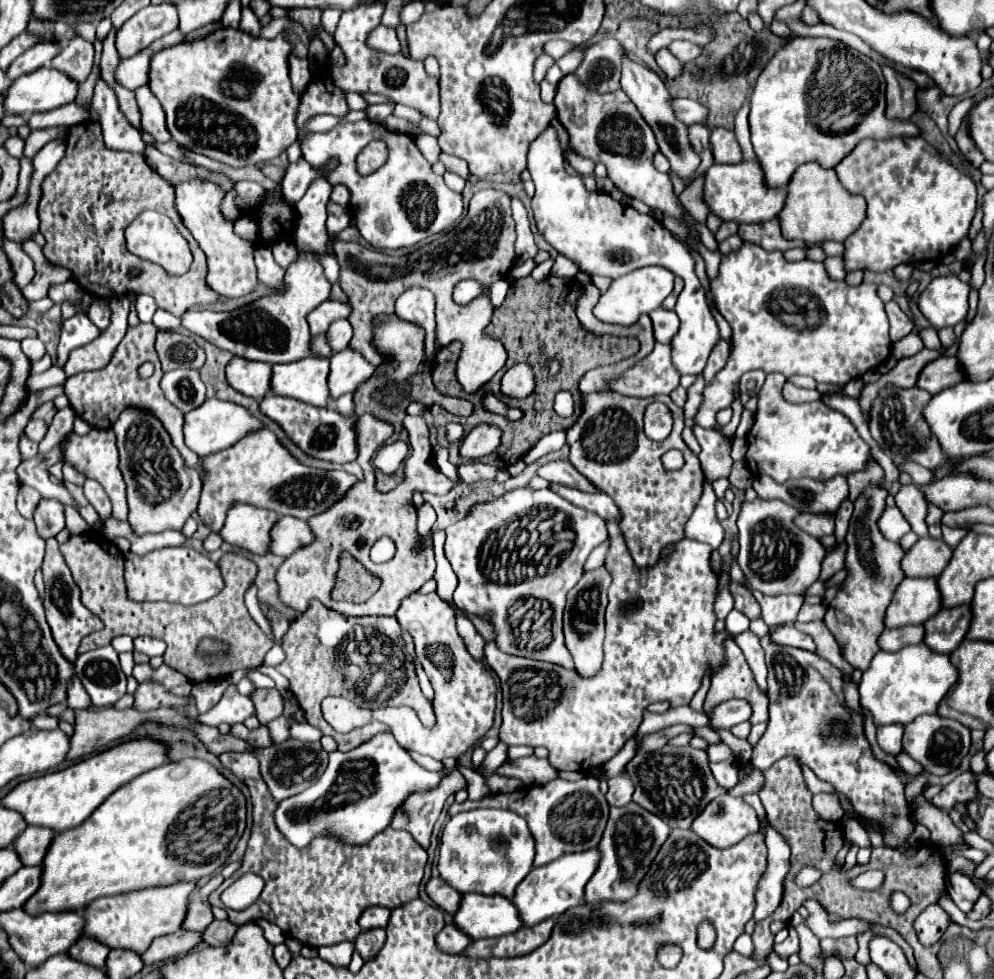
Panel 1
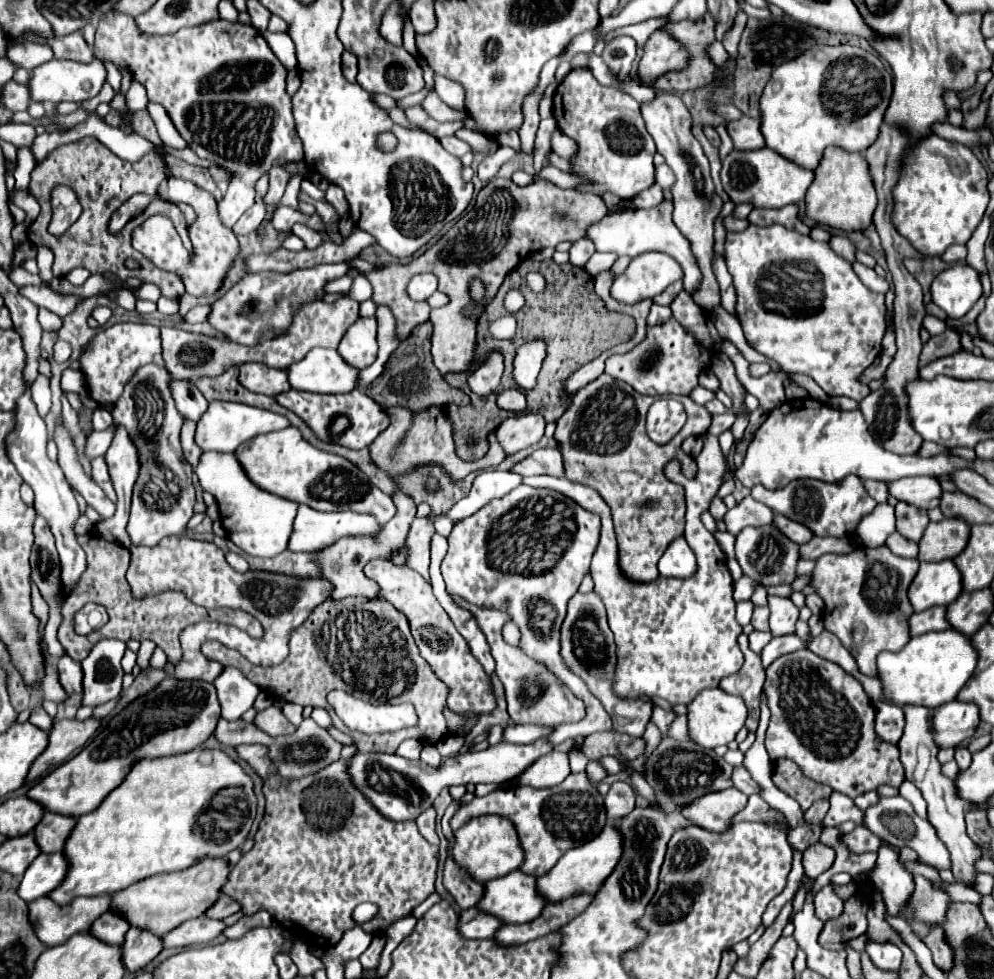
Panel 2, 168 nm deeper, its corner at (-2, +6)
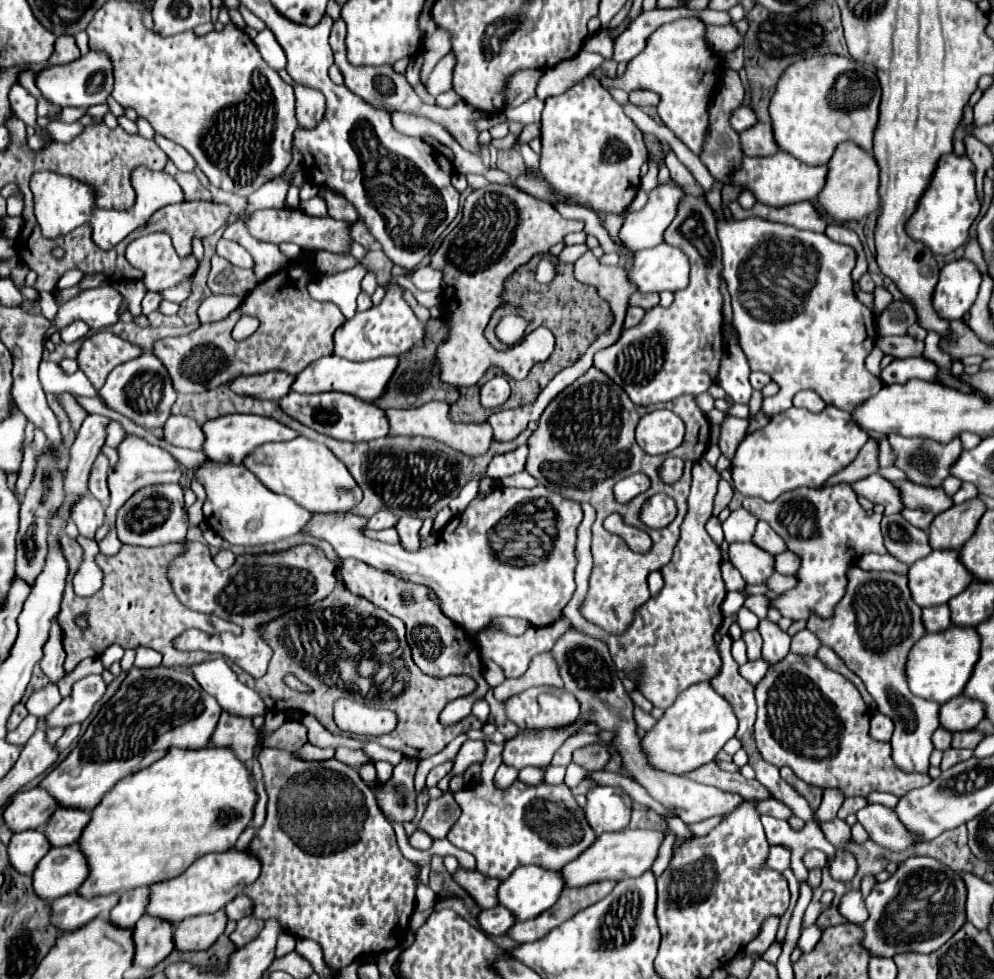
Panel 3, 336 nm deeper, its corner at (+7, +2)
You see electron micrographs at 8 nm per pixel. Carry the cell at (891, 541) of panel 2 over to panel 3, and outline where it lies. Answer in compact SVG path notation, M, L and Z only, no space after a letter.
M837 483L821 489L799 487L795 491L787 491L771 503L745 497L743 507L757 519L767 521L785 539L787 549L801 557L801 567L797 571L799 585L787 591L781 599L771 601L771 605L775 605L783 617L793 621L807 619L809 611L815 611L821 617L829 617L845 593L849 563L865 553L887 553L879 529L881 515L869 517L859 505L857 493L849 483Z

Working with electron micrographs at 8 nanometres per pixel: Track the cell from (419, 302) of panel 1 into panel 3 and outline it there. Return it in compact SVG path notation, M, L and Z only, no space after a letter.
M423 265L411 275L411 281L419 291L437 291L441 287L441 271Z

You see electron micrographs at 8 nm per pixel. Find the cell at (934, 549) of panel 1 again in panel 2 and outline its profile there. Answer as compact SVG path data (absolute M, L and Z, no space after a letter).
M944 517L938 523L930 523L924 531L924 537L920 539L920 555L918 561L942 561L956 557L968 543L970 537L970 525L962 517Z

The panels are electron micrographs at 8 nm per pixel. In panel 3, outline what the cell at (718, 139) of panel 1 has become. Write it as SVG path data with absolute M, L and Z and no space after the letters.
M757 123L755 127L749 127L739 133L741 149L745 155L773 155L777 153L777 145L773 143L771 125Z

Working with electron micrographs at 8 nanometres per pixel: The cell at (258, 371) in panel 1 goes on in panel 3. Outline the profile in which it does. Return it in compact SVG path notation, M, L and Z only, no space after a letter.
M263 373L263 375L241 375L233 379L231 391L237 395L249 395L257 399L269 399L269 401L279 401L289 393L289 387L293 383L293 375L287 373Z

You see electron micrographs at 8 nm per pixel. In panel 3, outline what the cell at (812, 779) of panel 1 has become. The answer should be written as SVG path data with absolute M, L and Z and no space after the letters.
M771 845L771 855L769 855L769 867L775 871L785 871L789 867L789 849L783 845Z

